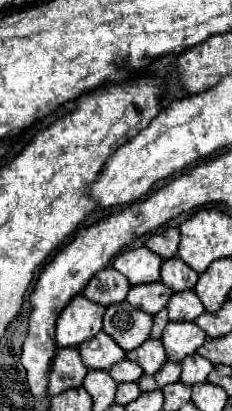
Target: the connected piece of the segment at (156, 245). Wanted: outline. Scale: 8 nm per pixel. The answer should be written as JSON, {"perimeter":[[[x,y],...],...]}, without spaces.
{"perimeter":[[[169,228],[163,234],[153,234],[147,242],[147,248],[155,254],[159,254],[163,260],[169,260],[173,256],[177,256],[177,246],[179,246],[179,230],[177,228]]]}

